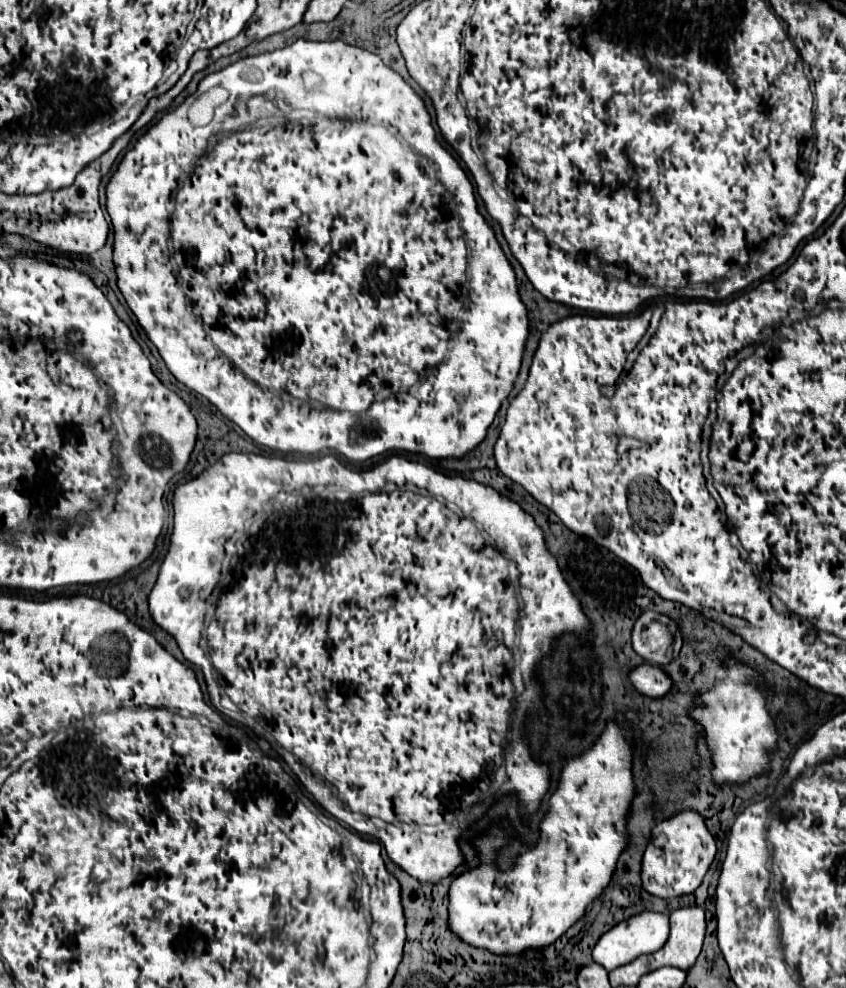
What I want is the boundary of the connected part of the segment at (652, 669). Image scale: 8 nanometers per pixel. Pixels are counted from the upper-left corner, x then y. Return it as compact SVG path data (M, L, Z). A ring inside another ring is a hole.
M639 664L629 672L629 682L633 684L633 688L643 694L643 696L651 696L651 698L659 698L663 694L669 692L671 688L671 678L657 666L653 664Z

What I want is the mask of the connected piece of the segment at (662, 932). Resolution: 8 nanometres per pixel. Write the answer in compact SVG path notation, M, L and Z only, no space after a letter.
M641 912L633 918L619 922L609 932L605 932L593 948L593 960L609 972L623 964L633 962L641 954L657 952L661 946L665 946L667 938L669 938L669 918L665 914L657 914L657 912Z

